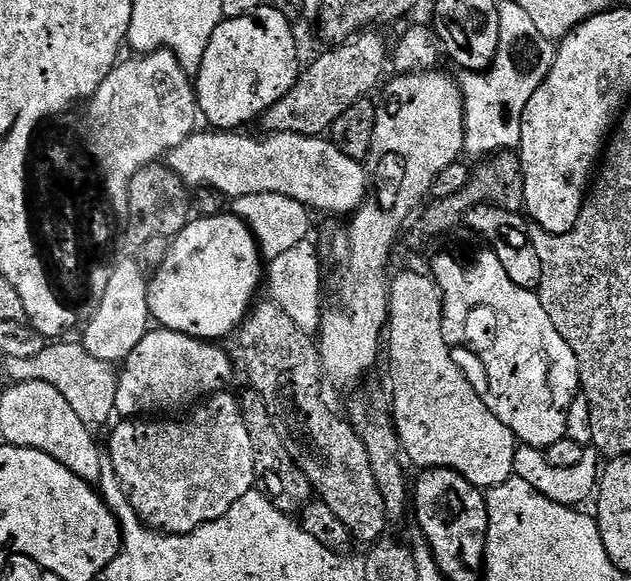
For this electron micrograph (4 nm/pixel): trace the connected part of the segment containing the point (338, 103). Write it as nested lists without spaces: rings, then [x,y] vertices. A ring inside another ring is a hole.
[[[362,31],[356,33],[355,35],[351,35],[347,38],[346,41],[343,42],[342,45],[335,45],[324,50],[326,53],[322,55],[322,57],[317,57],[313,62],[310,63],[309,66],[302,68],[300,70],[297,81],[294,85],[288,89],[288,91],[283,95],[283,99],[279,99],[272,105],[272,107],[263,114],[263,120],[265,120],[265,125],[270,134],[274,133],[298,133],[301,136],[311,136],[311,137],[320,137],[322,135],[328,134],[332,127],[332,124],[335,123],[335,119],[339,118],[339,115],[343,114],[343,111],[347,111],[352,104],[359,100],[363,100],[370,96],[373,88],[376,90],[378,86],[382,84],[383,78],[386,76],[385,73],[385,65],[387,69],[387,45],[385,49],[385,41],[383,38],[377,34],[377,31]]]

